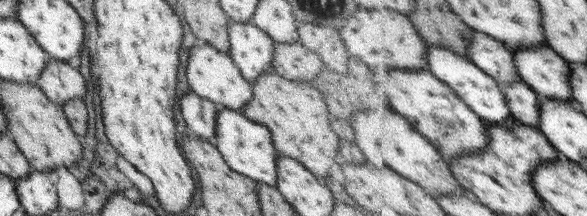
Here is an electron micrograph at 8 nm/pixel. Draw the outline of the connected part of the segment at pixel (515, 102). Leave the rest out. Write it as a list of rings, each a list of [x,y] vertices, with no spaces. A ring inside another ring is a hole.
[[[525,81],[505,84],[502,86],[502,90],[507,96],[513,118],[527,124],[527,126],[539,128],[539,122],[541,122],[539,93],[535,92]]]

